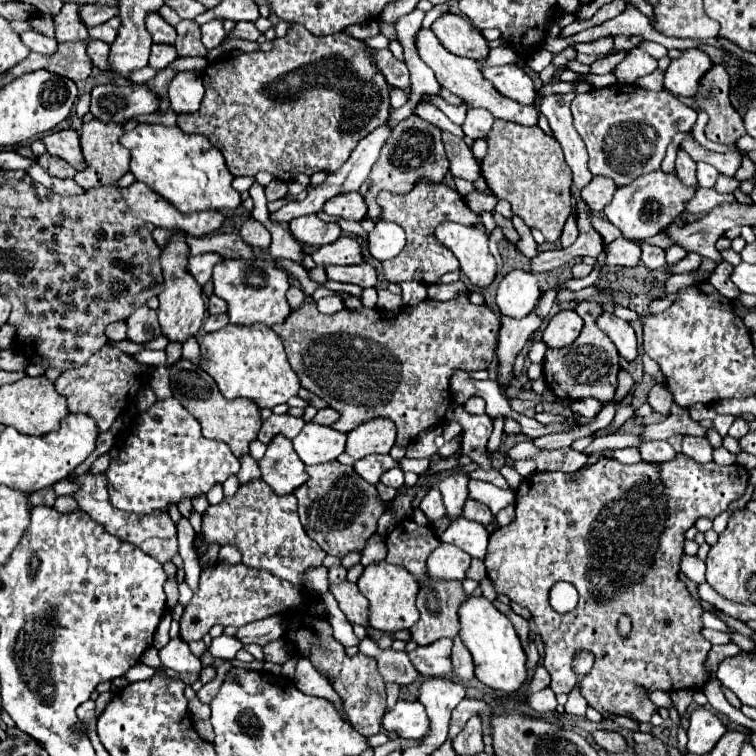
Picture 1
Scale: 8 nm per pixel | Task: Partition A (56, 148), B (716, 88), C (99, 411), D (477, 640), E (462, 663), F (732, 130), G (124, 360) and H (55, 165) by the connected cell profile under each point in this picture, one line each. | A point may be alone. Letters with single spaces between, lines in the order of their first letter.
A
B F
C G
D
E
H

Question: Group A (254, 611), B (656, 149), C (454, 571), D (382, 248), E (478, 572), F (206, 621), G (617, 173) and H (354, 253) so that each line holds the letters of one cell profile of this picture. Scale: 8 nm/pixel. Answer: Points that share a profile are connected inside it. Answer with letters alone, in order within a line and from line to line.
A F
B G
C
D
E
H

